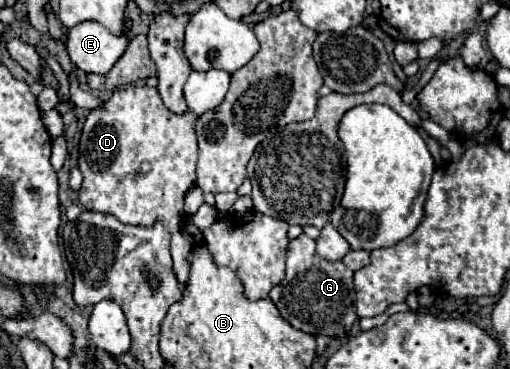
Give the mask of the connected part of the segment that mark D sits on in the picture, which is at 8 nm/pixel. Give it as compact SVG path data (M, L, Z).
M128 86L114 90L112 98L104 104L102 110L94 110L88 114L84 122L84 130L80 136L80 170L84 174L82 188L78 192L80 204L88 210L104 212L116 216L124 224L134 226L154 226L156 222L166 224L170 232L170 254L174 260L174 272L182 284L188 280L188 252L192 250L190 242L182 238L180 224L184 216L184 198L186 192L196 186L196 162L198 162L198 146L196 146L196 120L192 112L174 114L170 112L158 94L156 88L150 86Z

